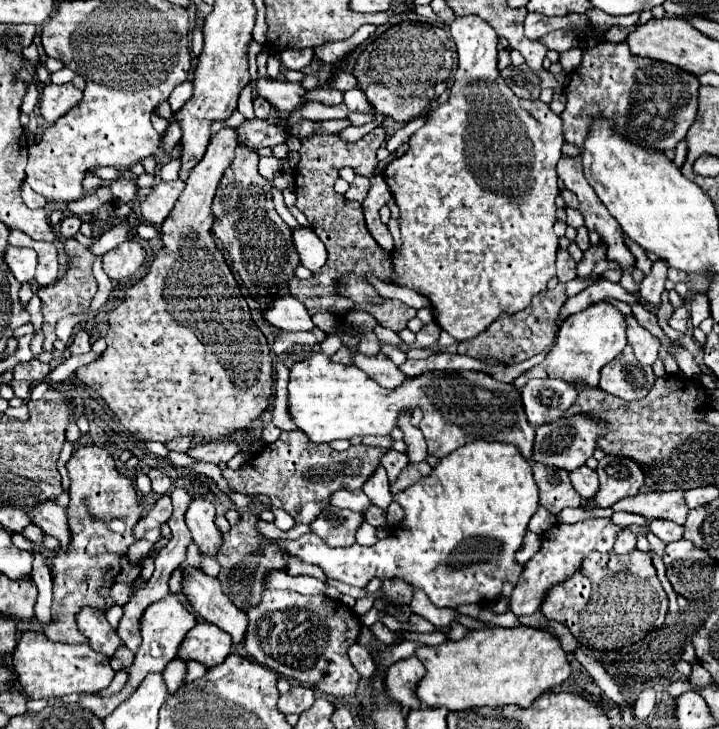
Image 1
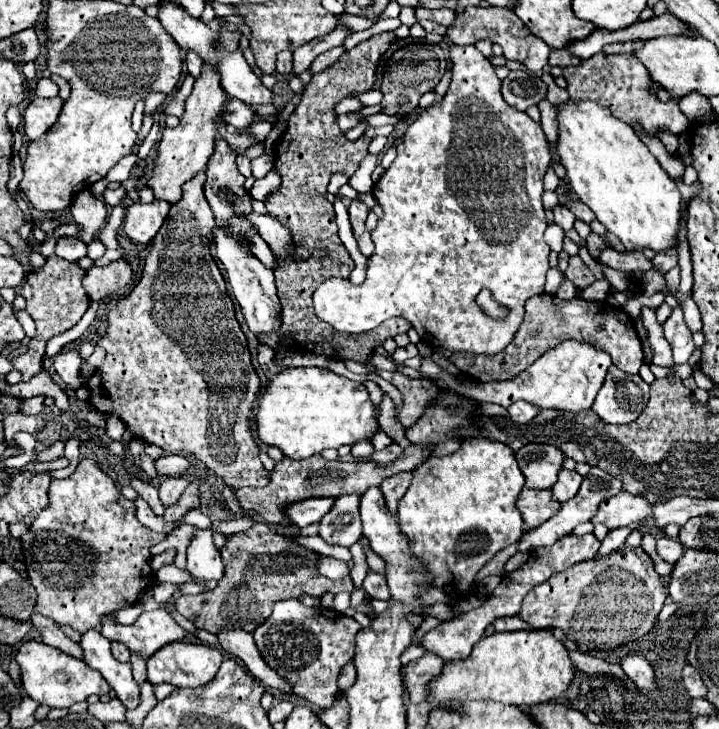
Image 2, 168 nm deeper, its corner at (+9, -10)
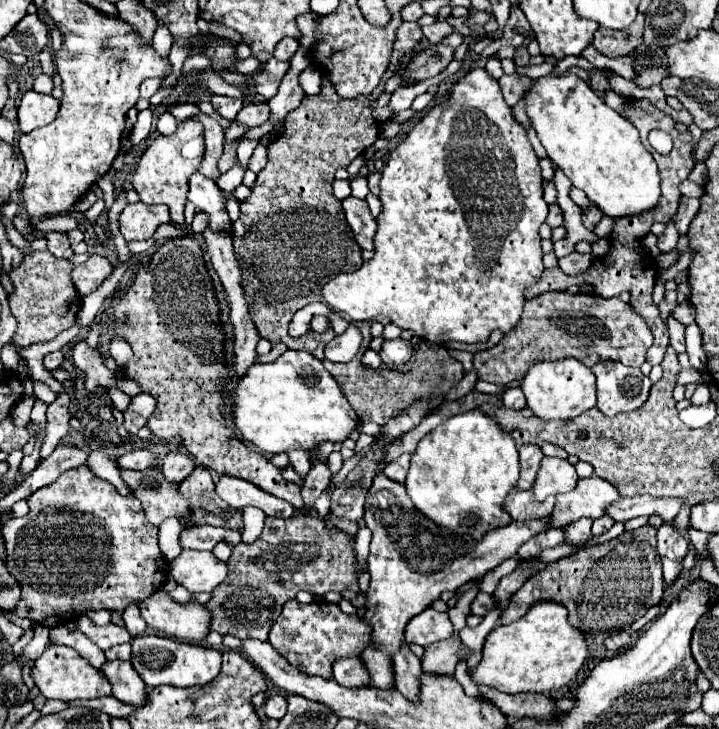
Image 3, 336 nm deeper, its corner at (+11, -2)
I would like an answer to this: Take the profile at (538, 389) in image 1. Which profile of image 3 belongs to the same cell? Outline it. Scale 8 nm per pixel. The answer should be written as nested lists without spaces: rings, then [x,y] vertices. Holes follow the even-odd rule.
[[[507,389],[503,393],[503,405],[507,409],[525,409],[527,401],[525,401],[525,395],[519,389]]]

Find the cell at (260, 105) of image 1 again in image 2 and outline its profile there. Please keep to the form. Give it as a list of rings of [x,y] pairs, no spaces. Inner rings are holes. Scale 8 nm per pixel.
[[[229,99],[221,111],[221,117],[225,119],[227,125],[233,125],[237,129],[243,129],[247,125],[253,123],[255,119],[255,113],[251,111],[249,105],[245,105],[243,101],[237,101],[237,99]]]

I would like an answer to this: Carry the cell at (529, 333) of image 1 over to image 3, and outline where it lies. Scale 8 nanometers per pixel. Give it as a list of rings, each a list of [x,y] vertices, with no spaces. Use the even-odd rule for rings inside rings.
[[[549,291],[525,301],[517,327],[495,347],[473,353],[473,369],[483,381],[509,383],[521,379],[533,363],[561,357],[575,357],[589,367],[601,359],[621,361],[627,367],[641,367],[651,343],[653,335],[645,321],[619,297],[603,299],[599,295]]]

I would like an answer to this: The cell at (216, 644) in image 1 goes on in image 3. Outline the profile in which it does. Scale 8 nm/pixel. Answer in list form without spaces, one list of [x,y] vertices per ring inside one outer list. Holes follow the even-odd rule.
[[[143,635],[135,639],[131,651],[131,665],[141,675],[145,685],[149,689],[157,685],[173,685],[173,687],[193,687],[193,685],[205,685],[215,679],[215,675],[221,669],[221,651],[213,647],[203,645],[191,645],[181,643],[169,637],[157,637],[157,635]]]

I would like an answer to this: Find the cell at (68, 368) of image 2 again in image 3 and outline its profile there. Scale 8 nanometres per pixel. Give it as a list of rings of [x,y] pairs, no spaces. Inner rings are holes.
[[[61,351],[47,353],[47,355],[45,355],[45,359],[43,359],[43,363],[45,363],[45,367],[47,367],[49,371],[55,371],[55,369],[59,369],[63,361],[65,361],[65,355],[63,355]]]

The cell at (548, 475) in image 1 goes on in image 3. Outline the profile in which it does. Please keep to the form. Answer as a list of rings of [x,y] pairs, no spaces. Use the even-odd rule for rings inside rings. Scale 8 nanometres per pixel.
[[[513,489],[507,499],[507,513],[513,517],[513,521],[527,521],[527,519],[541,519],[551,515],[555,507],[555,497],[547,497],[545,501],[537,501],[533,497],[533,491],[521,491]]]

